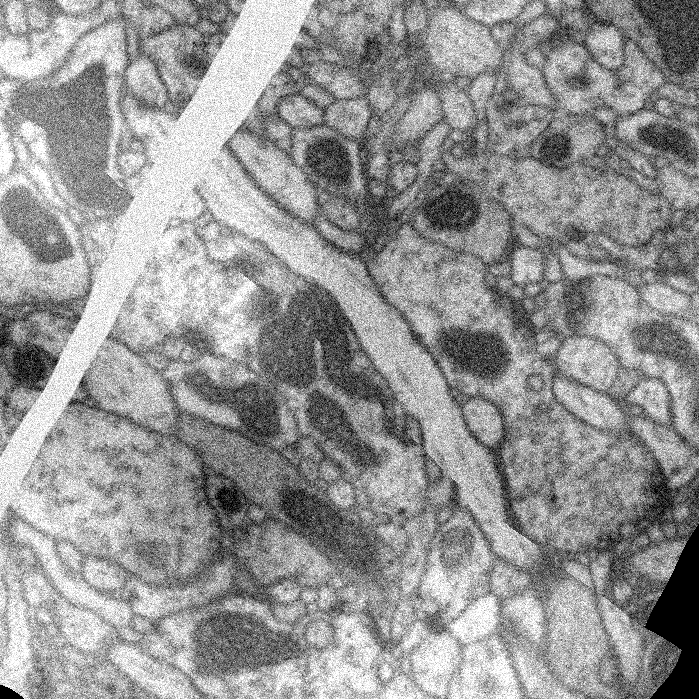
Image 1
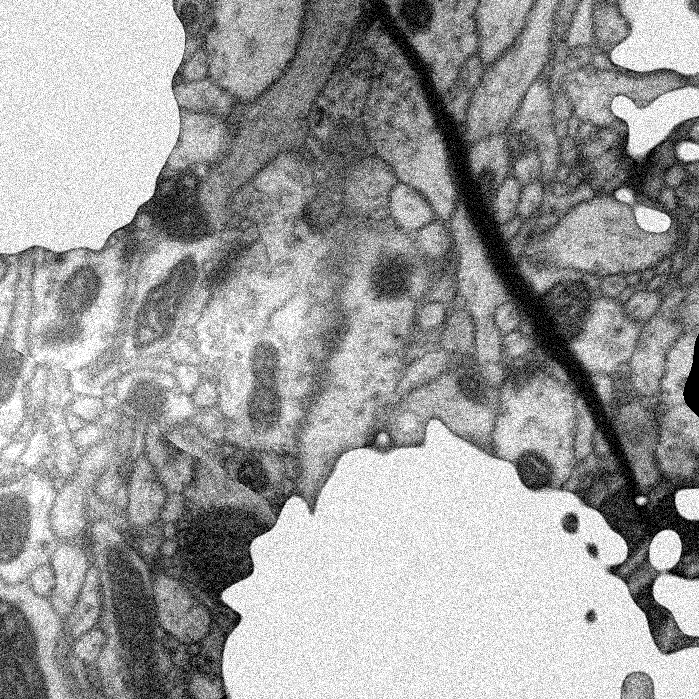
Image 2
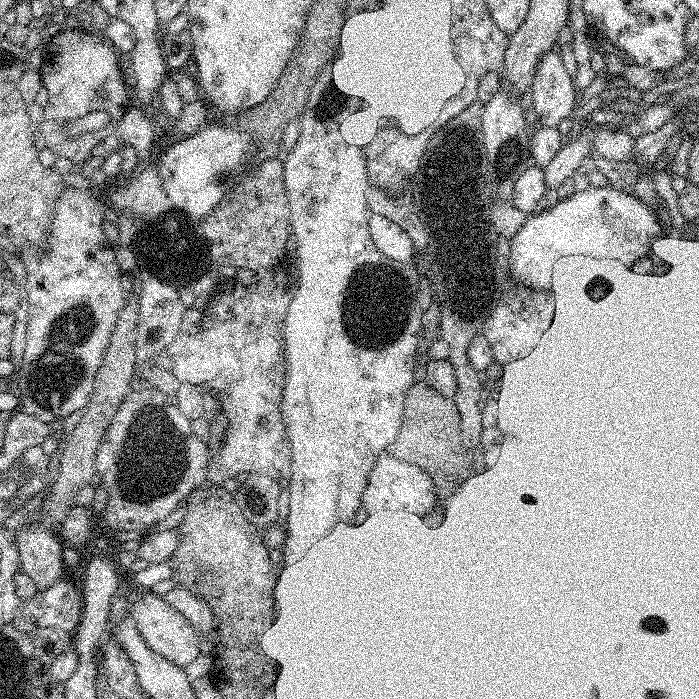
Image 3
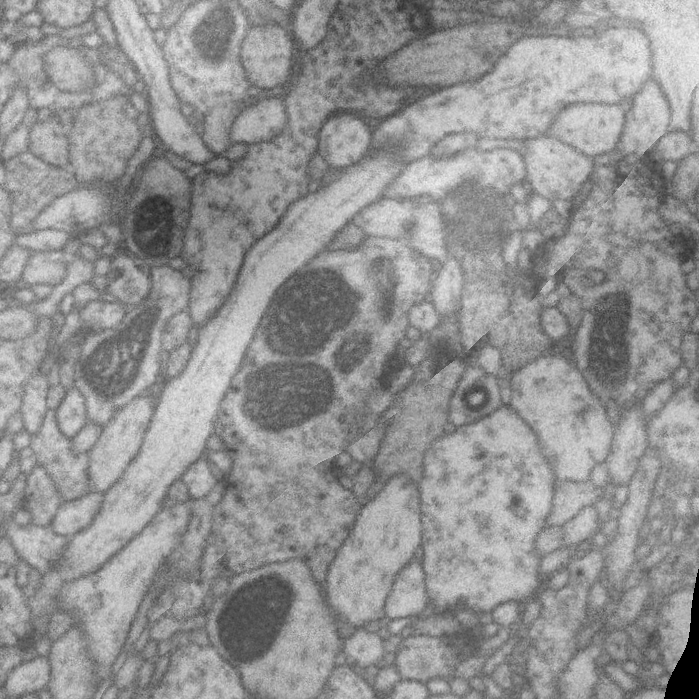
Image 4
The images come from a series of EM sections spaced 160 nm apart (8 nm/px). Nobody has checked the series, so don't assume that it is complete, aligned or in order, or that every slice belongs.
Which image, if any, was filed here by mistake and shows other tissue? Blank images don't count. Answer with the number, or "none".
none

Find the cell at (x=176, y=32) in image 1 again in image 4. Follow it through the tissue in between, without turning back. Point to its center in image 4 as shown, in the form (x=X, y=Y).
(x=68, y=470)

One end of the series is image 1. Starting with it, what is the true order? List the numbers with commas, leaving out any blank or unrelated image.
1, 4, 2, 3

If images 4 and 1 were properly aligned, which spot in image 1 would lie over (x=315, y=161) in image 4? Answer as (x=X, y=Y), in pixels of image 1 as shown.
(x=471, y=401)

